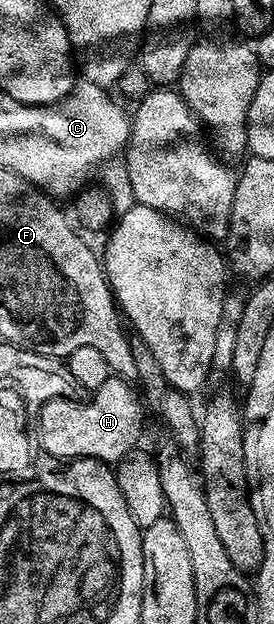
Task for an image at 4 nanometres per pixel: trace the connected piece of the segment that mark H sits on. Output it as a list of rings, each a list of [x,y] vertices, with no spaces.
[[[111,375],[100,388],[93,390],[90,402],[74,413],[74,426],[66,437],[69,456],[91,457],[97,461],[117,463],[134,452],[142,433],[143,402],[140,393],[131,382]]]

